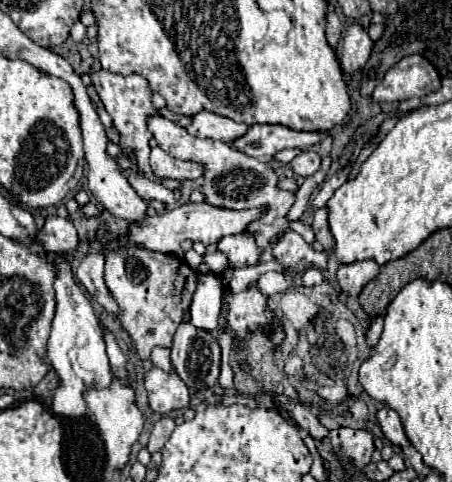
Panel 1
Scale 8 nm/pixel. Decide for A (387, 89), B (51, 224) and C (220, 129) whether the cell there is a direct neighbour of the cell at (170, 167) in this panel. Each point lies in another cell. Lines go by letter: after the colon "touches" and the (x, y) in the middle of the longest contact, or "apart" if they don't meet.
A: apart
B: apart
C: apart

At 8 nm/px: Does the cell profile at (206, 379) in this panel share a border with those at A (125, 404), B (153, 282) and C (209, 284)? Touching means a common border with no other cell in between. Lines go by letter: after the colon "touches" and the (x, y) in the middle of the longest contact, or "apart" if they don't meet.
A: apart
B: touches (176, 330)
C: touches (198, 328)

